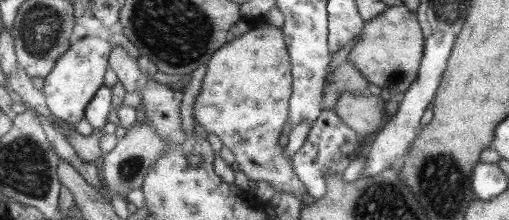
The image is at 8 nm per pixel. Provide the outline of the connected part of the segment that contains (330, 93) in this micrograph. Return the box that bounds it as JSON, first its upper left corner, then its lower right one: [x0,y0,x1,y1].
[322,59,367,110]

